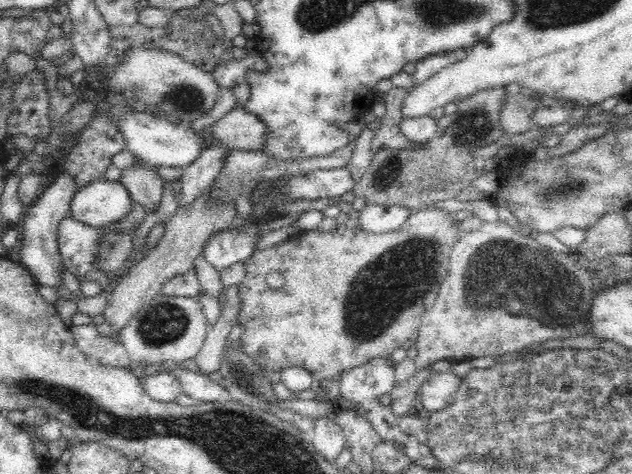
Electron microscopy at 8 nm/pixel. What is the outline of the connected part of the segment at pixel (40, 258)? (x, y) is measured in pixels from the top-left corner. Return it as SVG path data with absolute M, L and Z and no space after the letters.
M63 171L45 190L39 192L38 198L31 206L26 207L23 215L23 235L20 236L17 248L22 255L22 263L39 286L55 287L63 285L61 273L64 264L57 246L57 227L67 218L69 203L78 187L75 178Z

